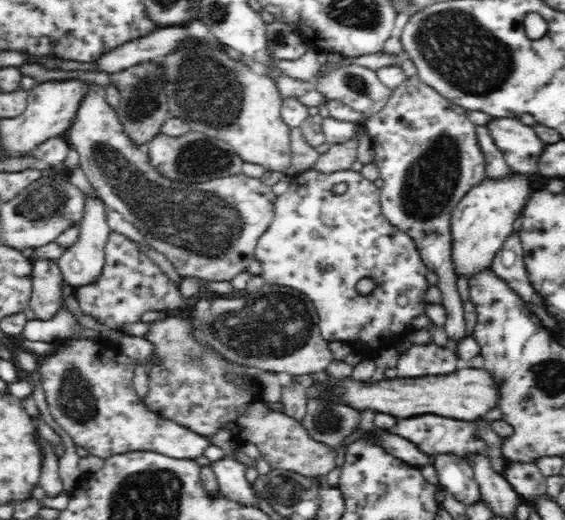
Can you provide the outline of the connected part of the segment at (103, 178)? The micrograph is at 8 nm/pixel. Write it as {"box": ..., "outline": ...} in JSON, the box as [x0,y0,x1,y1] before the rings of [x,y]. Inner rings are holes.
{"box":[64,84,276,282],"outline":[[[94,84],[81,99],[78,114],[64,136],[69,136],[68,144],[79,153],[79,165],[85,172],[89,183],[99,194],[106,206],[119,212],[145,236],[150,246],[165,255],[182,277],[223,282],[230,281],[241,272],[247,272],[256,259],[255,247],[259,237],[269,228],[274,219],[276,196],[269,186],[246,176],[244,173],[187,186],[168,180],[152,168],[150,158],[132,143],[124,132],[122,122],[113,107],[106,101],[105,87]]]}

